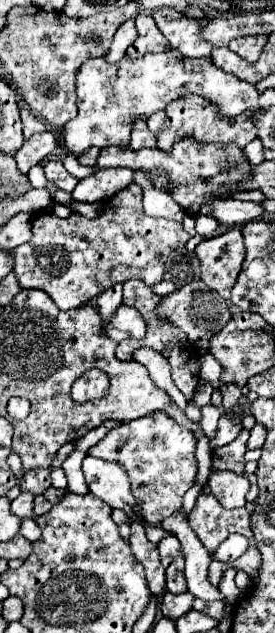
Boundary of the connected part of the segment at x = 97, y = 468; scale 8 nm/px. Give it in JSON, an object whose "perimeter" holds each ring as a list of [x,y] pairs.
{"perimeter":[[[87,455],[83,459],[83,473],[95,497],[103,499],[109,507],[123,509],[129,519],[141,521],[141,503],[133,495],[129,475],[121,463]]]}

